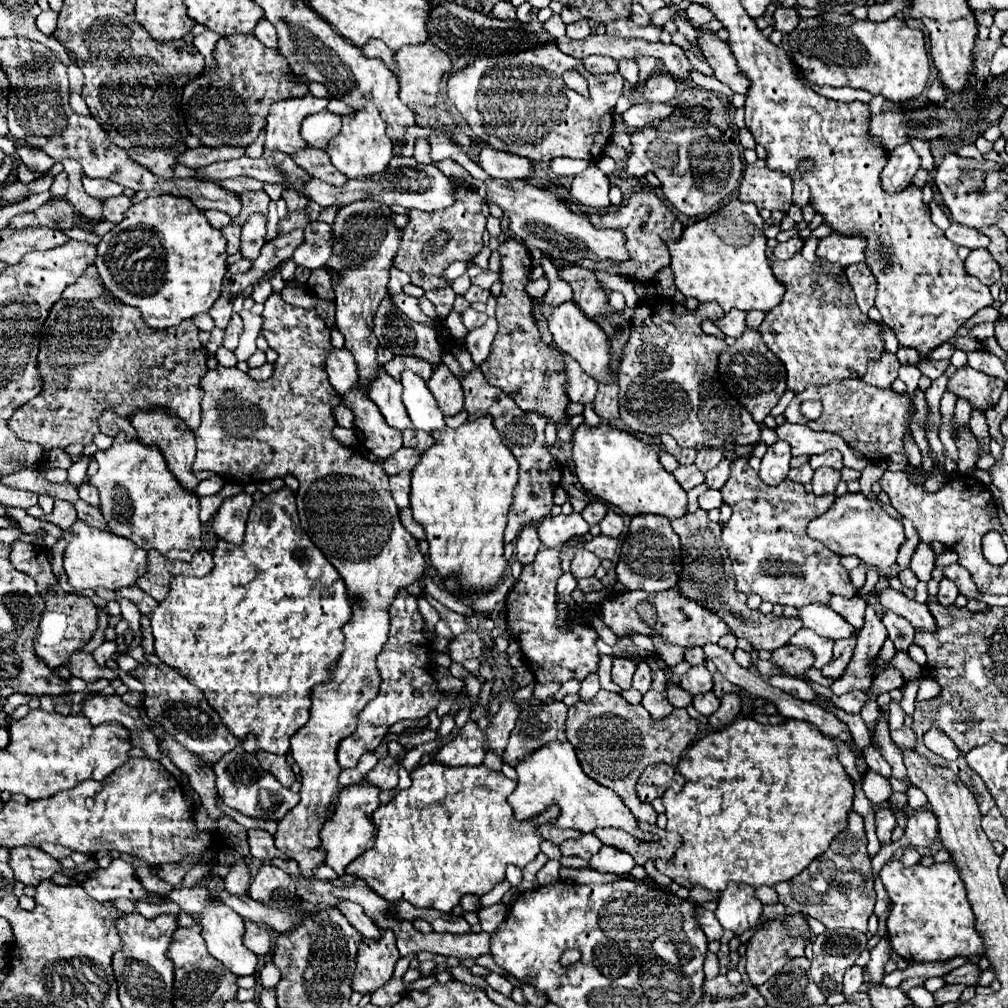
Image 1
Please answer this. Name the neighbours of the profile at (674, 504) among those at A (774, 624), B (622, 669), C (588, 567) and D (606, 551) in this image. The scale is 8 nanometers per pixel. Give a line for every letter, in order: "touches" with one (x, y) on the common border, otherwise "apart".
A: touches (679, 518)
B: apart
C: apart
D: apart

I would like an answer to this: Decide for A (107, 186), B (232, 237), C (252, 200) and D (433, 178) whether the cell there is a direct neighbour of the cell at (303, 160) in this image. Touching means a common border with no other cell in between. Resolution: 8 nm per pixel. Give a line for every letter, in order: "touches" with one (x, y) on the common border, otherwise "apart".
A: apart
B: apart
C: apart
D: touches (330, 183)

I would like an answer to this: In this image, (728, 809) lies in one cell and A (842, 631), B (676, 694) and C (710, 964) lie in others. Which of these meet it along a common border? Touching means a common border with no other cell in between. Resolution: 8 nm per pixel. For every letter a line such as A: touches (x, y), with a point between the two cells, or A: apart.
A: apart
B: apart
C: apart

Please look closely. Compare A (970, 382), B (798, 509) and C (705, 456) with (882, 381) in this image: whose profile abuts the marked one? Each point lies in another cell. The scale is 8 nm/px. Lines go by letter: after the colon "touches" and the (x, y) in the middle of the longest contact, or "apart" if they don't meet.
A: apart
B: apart
C: apart

